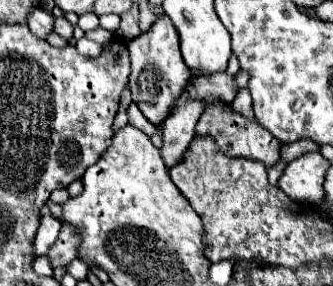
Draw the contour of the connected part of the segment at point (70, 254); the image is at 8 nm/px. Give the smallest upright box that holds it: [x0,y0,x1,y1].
[48,225,80,269]

